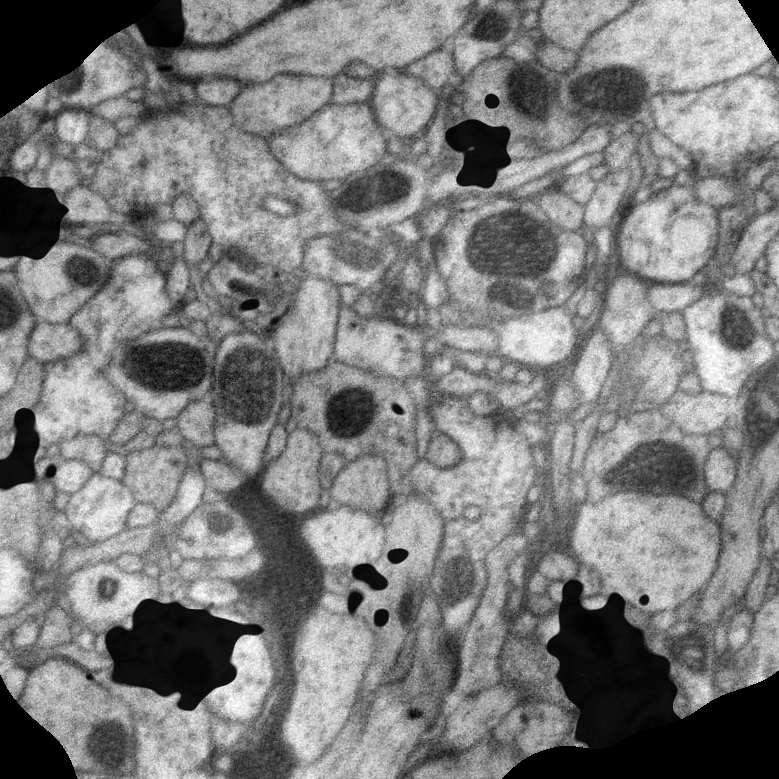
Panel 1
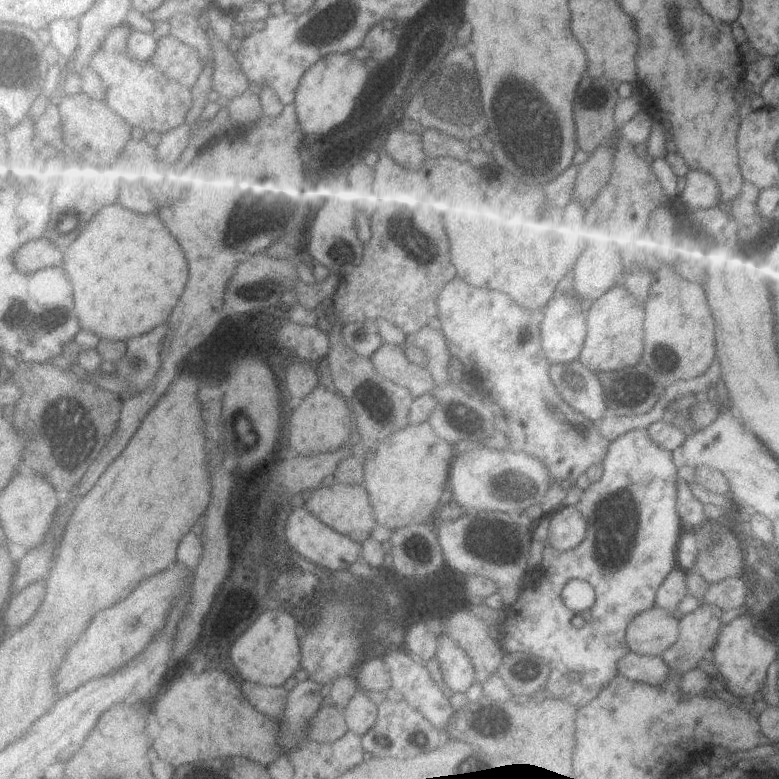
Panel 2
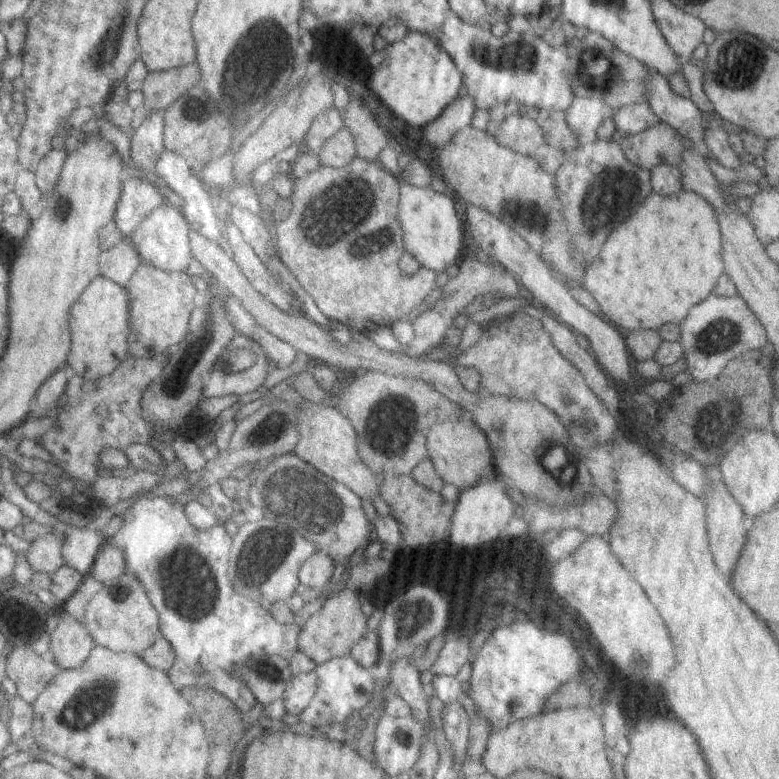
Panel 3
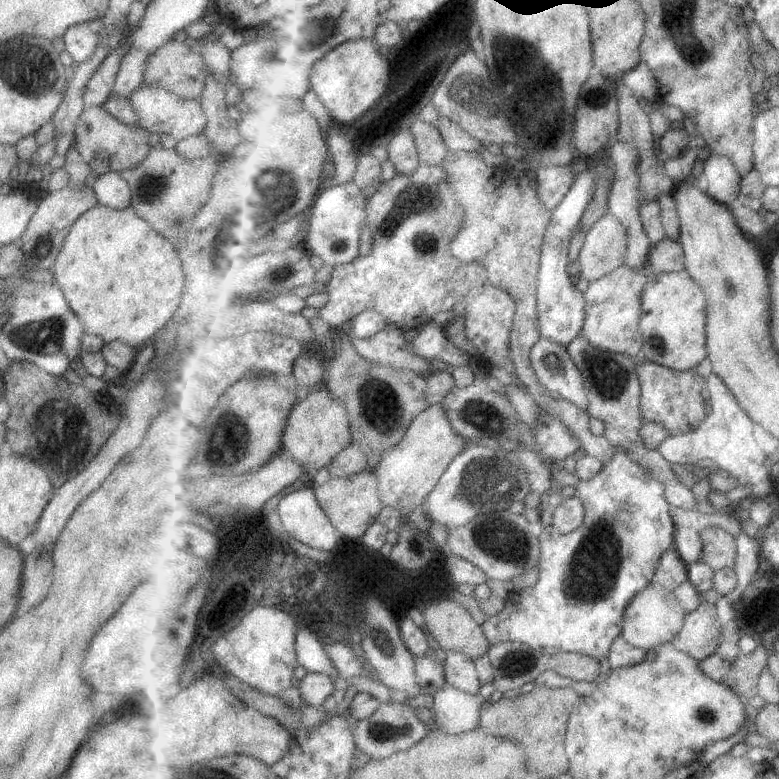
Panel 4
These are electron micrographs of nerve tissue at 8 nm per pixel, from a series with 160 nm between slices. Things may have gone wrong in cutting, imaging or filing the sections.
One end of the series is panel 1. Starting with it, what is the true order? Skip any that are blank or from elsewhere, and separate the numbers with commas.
1, 3, 4, 2

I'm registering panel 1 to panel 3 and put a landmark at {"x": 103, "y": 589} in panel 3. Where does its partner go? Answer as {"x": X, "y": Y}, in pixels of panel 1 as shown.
{"x": 67, "y": 255}

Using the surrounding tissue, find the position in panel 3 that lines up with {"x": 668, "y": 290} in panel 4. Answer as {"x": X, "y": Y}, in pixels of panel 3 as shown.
{"x": 111, "y": 297}

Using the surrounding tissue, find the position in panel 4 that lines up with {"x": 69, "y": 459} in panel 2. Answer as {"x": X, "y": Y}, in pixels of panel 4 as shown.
{"x": 59, "y": 465}

